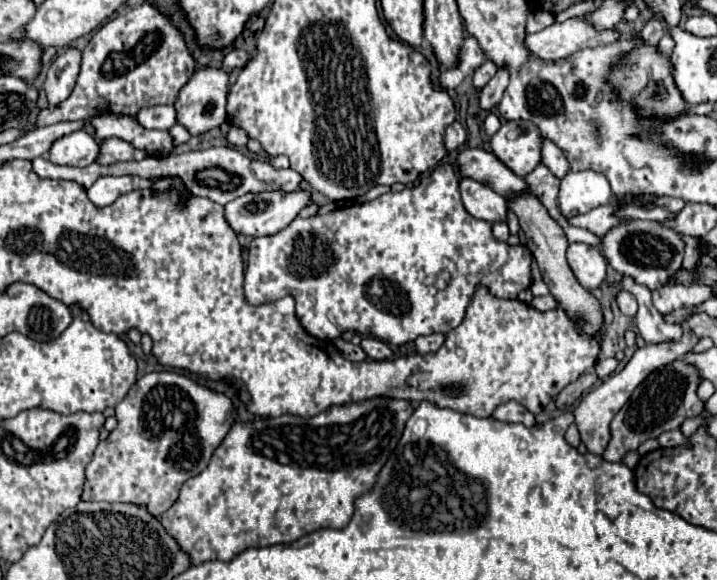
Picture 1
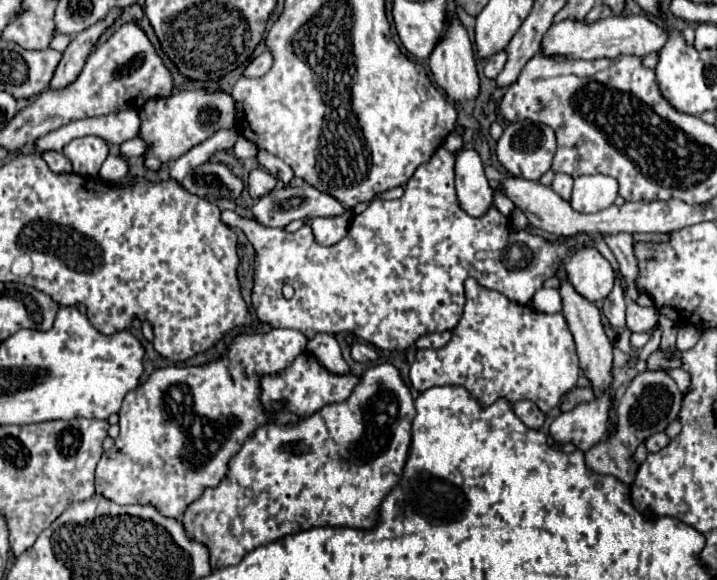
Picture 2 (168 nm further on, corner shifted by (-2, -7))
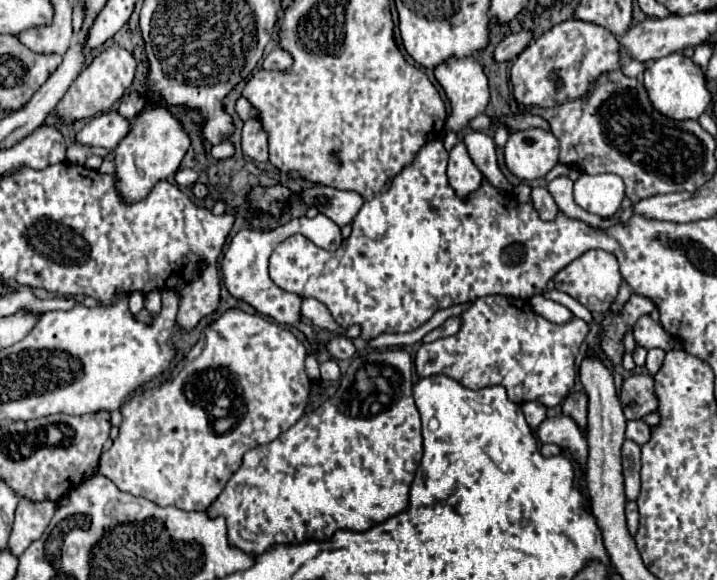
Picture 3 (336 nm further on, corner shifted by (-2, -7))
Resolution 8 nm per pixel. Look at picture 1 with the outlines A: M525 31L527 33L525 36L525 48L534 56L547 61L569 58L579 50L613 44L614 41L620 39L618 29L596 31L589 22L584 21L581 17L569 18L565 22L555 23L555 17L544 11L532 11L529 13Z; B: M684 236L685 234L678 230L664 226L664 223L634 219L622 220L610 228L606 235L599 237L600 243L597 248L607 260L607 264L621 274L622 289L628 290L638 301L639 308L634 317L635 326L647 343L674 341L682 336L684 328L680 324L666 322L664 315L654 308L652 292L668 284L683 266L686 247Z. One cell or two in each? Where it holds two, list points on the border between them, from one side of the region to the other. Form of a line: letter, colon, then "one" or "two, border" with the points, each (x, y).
A: two, border (554, 23), (540, 29), (527, 34)
B: two, border (622, 277), (628, 275), (652, 291)

